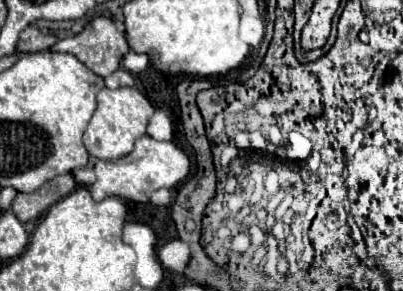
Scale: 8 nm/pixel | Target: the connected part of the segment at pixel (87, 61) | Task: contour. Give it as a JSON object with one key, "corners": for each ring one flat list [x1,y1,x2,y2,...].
{"corners":[[95,16,83,32,59,40,51,50,69,52,95,74,109,76,119,68,121,58,129,52,129,44,111,18]]}

